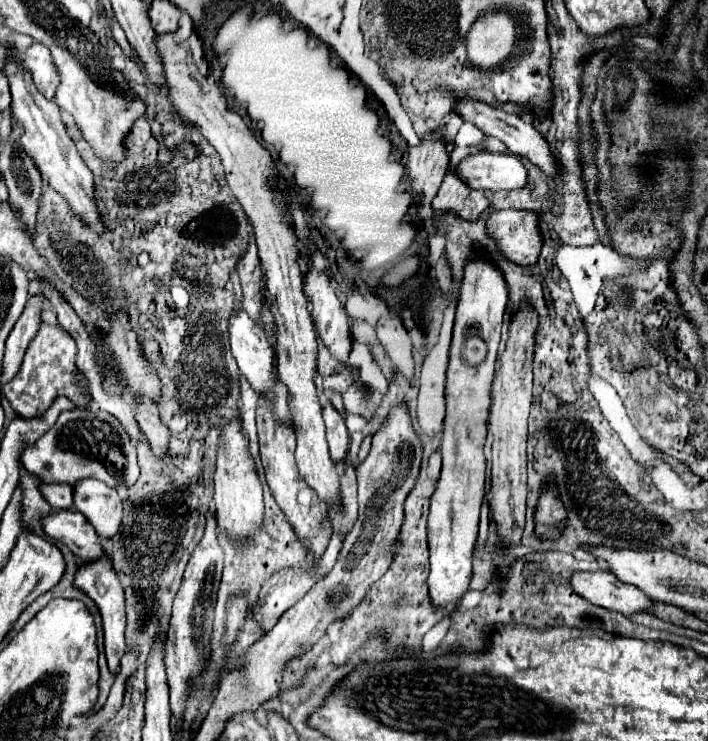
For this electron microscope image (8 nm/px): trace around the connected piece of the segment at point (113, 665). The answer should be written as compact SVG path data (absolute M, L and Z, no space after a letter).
M100 556L94 562L78 562L78 570L74 574L74 588L82 590L86 596L90 596L102 616L102 630L104 630L104 650L106 650L106 658L108 658L108 668L110 672L116 672L116 668L120 666L120 660L126 652L126 644L124 644L124 628L126 628L126 616L124 616L124 590L120 588L118 576L112 568L112 562L106 556Z

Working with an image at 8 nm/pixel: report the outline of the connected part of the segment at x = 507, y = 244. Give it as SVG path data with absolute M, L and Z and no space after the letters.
M494 210L486 218L486 232L496 240L500 256L518 266L532 266L540 256L542 234L534 212Z

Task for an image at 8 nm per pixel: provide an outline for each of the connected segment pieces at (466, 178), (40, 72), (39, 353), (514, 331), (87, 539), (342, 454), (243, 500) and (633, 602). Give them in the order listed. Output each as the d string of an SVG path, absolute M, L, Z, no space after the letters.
M486 150L468 154L458 164L450 164L456 176L470 186L472 190L514 190L526 186L526 168L522 162L508 154L508 156L494 156Z
M34 42L20 58L20 68L26 68L32 74L32 80L44 98L52 100L58 88L58 78L56 78L56 66L52 64L52 58L48 56L48 48L44 44Z
M46 322L40 324L36 338L26 350L20 372L12 382L2 388L2 394L8 398L18 416L26 419L42 416L58 396L66 396L80 410L86 410L92 404L88 380L84 378L84 372L76 366L76 352L78 350L74 338L62 326L50 326Z
M522 306L510 320L508 340L500 358L500 370L494 378L492 406L490 406L490 434L492 446L488 454L492 500L490 510L500 528L500 540L504 544L516 544L524 530L526 512L526 434L528 434L528 410L532 404L532 352L534 352L536 314L530 306Z
M74 508L54 510L42 520L42 528L46 536L64 542L78 560L92 560L104 552L96 530Z
M332 404L324 408L324 424L329 453L334 464L348 464L356 468L354 464L350 464L350 460L346 460L348 458L348 430L344 426L344 418L340 416L340 412L336 412Z
M232 418L232 422L220 434L220 446L216 454L216 472L214 472L214 506L218 526L224 528L232 538L248 536L254 532L264 518L262 504L262 484L252 454L248 452L248 440L242 430L242 420Z
M574 572L570 576L572 590L586 598L588 602L620 612L624 616L634 616L638 612L646 612L654 602L644 596L638 588L630 584L620 584L612 572Z

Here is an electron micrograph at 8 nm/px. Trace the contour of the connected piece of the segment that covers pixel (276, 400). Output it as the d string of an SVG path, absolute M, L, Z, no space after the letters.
M234 308L232 314L228 316L228 334L230 334L232 356L236 358L240 372L248 378L250 386L256 392L268 392L268 400L272 400L272 404L276 404L276 416L280 416L282 420L286 420L292 426L292 420L290 420L292 416L288 414L288 394L286 394L284 384L280 384L278 376L274 374L272 344L268 342L268 336L264 336L264 332L260 332L260 326L242 308Z

